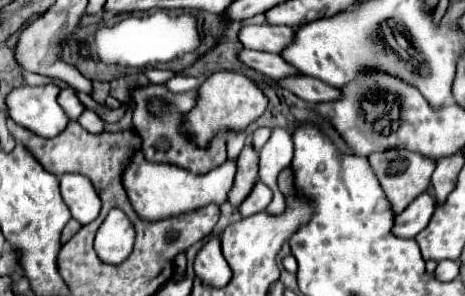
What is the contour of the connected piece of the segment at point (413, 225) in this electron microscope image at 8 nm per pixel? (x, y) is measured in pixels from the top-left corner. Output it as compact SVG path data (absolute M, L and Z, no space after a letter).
M423 191L423 195L415 197L409 203L409 207L395 217L393 233L397 237L403 237L403 239L415 237L419 231L423 231L429 225L431 217L435 213L435 207L437 207L437 203L435 203L433 193L431 191Z

